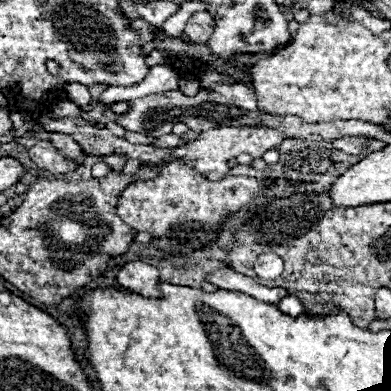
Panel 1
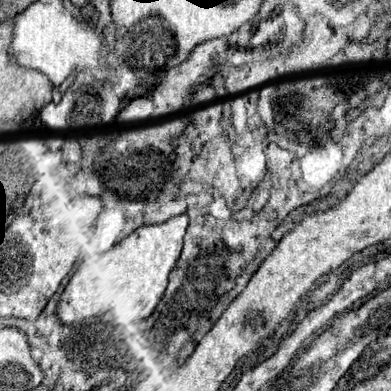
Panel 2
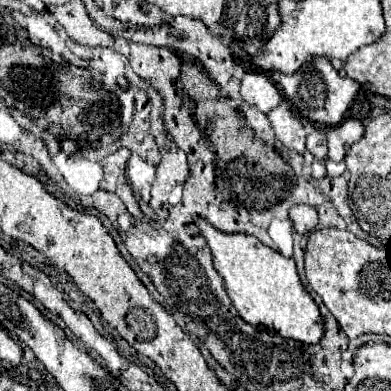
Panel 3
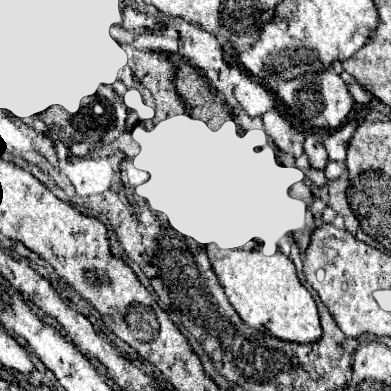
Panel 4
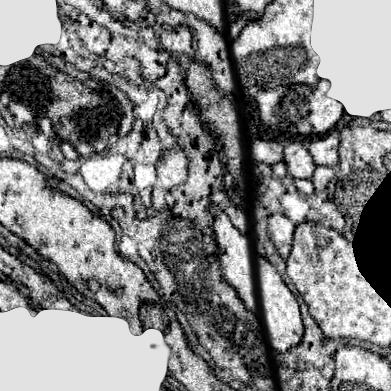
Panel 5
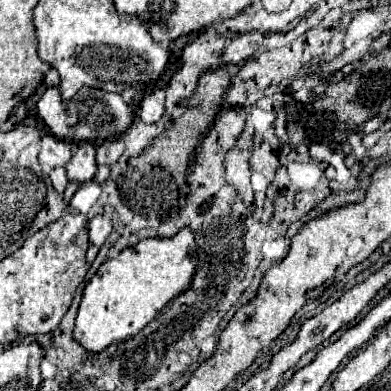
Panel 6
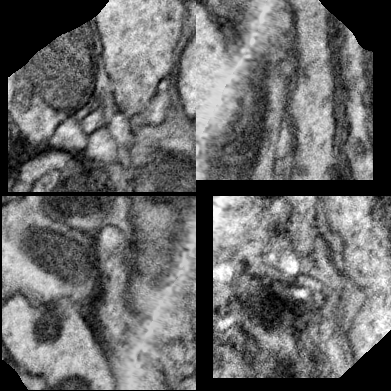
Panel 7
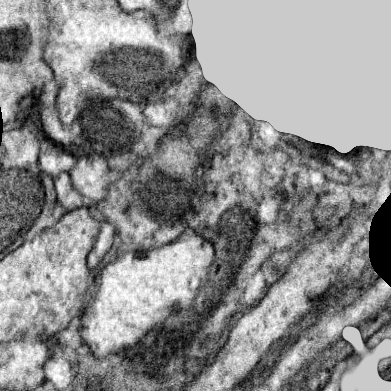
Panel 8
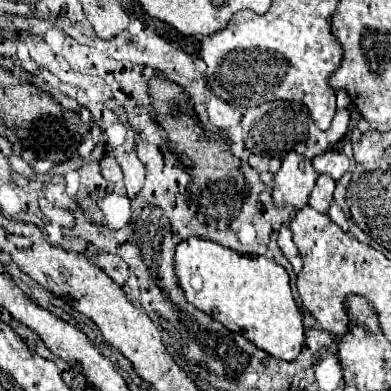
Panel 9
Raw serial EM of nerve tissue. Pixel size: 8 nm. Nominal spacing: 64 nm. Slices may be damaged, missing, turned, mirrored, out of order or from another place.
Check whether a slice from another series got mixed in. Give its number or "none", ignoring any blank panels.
1

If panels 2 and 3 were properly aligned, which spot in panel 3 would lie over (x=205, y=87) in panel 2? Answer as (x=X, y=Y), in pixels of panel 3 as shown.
(x=193, y=63)

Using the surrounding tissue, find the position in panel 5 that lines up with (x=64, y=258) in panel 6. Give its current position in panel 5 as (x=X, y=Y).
(x=312, y=261)

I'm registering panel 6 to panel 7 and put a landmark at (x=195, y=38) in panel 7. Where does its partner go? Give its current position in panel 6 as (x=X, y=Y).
(x=85, y=313)

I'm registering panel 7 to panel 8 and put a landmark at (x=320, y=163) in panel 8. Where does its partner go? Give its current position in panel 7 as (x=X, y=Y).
(x=289, y=281)

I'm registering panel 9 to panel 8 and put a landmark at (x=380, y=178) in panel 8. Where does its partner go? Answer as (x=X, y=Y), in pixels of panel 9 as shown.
(x=10, y=178)

